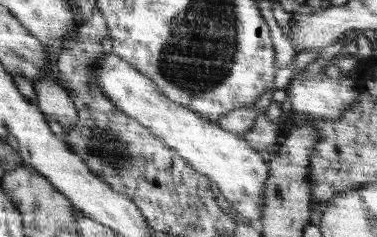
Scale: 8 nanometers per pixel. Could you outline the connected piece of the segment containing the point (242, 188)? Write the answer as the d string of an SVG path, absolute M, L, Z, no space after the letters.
M108 54L92 72L92 80L112 98L116 107L140 121L153 135L176 150L197 172L217 184L220 197L239 218L259 220L264 214L264 186L271 175L260 151L248 143L242 134L233 134L217 125L217 121L203 118L161 94L150 78L135 71L119 56Z

